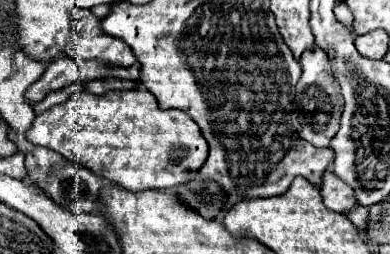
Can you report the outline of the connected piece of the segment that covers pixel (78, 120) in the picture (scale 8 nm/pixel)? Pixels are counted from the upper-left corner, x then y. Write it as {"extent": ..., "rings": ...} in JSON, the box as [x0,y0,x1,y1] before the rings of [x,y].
{"extent":[26,89,208,193],"rings":[[[140,89],[110,91],[104,93],[104,97],[80,91],[64,103],[36,115],[30,131],[26,131],[26,139],[34,145],[42,145],[60,153],[68,161],[74,159],[78,165],[88,167],[92,173],[132,193],[144,189],[172,189],[180,183],[186,183],[196,177],[198,169],[208,157],[208,143],[202,137],[198,123],[194,123],[194,119],[190,119],[190,115],[180,109],[162,111],[156,97],[150,95],[150,91]]]}

